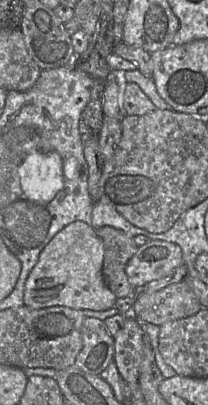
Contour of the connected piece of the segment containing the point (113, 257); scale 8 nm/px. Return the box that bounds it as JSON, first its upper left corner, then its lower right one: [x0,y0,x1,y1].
[95,226,138,298]

